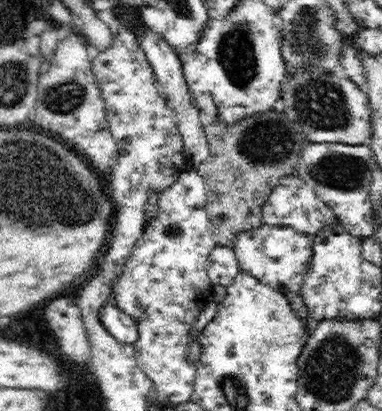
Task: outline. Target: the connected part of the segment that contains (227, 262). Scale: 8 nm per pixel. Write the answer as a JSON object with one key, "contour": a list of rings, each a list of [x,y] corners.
{"contour":[[[218,246],[211,251],[207,273],[212,285],[230,286],[239,272],[240,265],[237,263],[233,248]]]}

